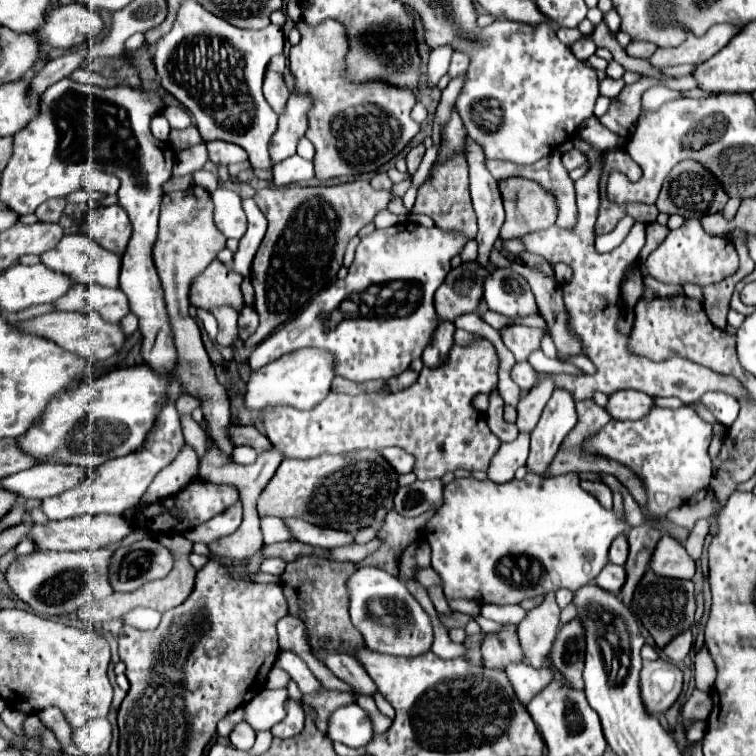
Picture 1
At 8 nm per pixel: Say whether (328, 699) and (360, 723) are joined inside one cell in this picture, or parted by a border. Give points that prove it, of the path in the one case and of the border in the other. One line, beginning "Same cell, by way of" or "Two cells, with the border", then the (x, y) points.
Two cells, with the border (327, 735), (329, 718), (331, 718), (333, 712), (335, 712), (335, 710), (338, 710), (340, 707), (352, 704), (352, 701), (354, 699)

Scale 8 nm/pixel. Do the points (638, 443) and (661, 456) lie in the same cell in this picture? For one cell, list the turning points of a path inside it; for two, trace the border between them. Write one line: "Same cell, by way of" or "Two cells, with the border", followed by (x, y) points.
Same cell, by way of (654, 447)

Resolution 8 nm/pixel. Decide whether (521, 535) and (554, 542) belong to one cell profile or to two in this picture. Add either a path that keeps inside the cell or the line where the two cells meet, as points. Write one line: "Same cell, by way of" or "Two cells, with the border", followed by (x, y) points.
Same cell, by way of (538, 535)

